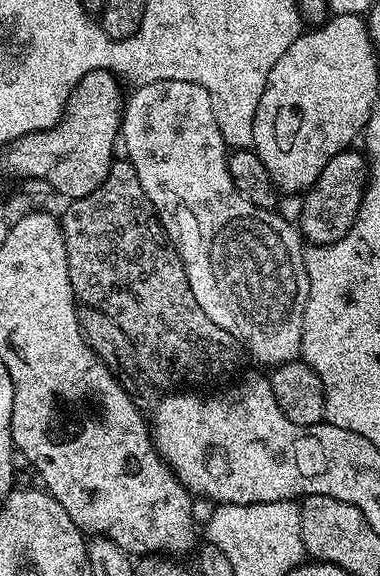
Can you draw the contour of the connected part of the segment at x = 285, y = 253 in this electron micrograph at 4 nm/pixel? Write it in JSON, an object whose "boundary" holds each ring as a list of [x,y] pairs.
{"boundary":[[[160,80],[145,84],[142,88],[136,89],[128,97],[125,110],[121,118],[120,139],[125,144],[124,155],[135,166],[135,174],[139,174],[139,186],[143,186],[143,194],[153,203],[153,208],[157,212],[157,218],[165,227],[165,234],[169,238],[170,244],[177,249],[179,258],[187,270],[187,282],[191,286],[191,294],[195,294],[195,302],[203,309],[203,314],[215,322],[215,326],[223,326],[241,344],[246,353],[249,352],[261,364],[276,366],[285,364],[288,360],[295,360],[301,354],[301,339],[303,338],[303,314],[305,313],[305,303],[309,293],[309,279],[305,269],[305,248],[303,247],[303,237],[296,227],[293,228],[281,216],[276,216],[276,211],[268,208],[260,208],[251,203],[247,198],[243,198],[237,191],[235,182],[229,173],[229,157],[227,155],[227,145],[221,126],[217,122],[217,111],[213,108],[211,98],[203,86],[195,86],[195,82],[175,82],[174,80]]]}

